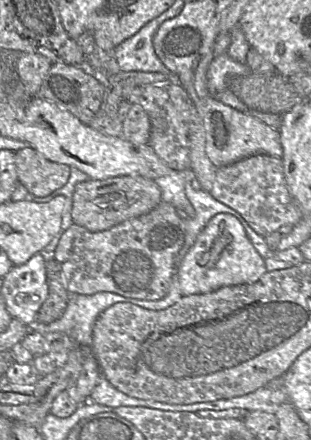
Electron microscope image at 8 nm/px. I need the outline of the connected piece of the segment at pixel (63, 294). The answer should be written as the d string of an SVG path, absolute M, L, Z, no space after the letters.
M47 259L45 267L48 296L37 313L36 324L49 324L59 319L71 295L64 285L59 263L55 259Z

